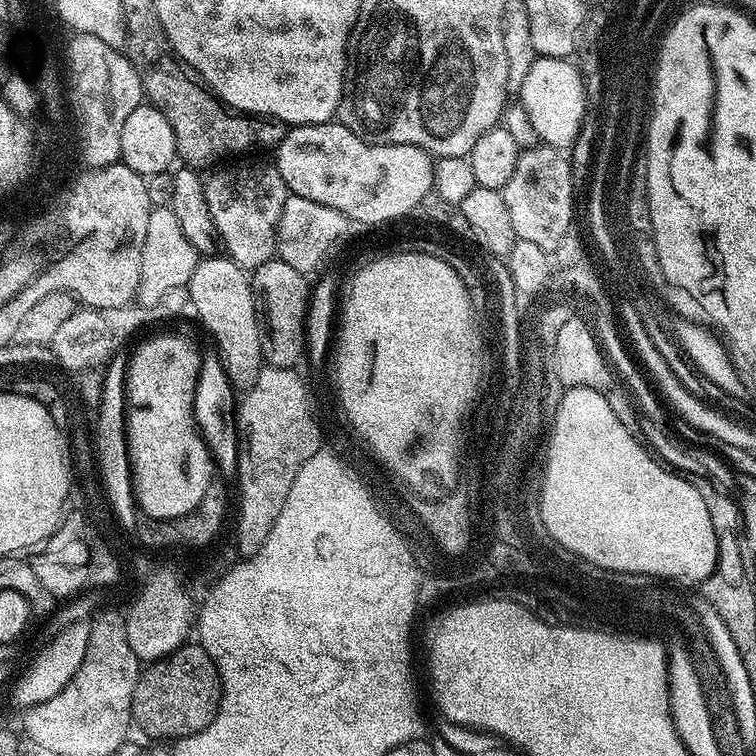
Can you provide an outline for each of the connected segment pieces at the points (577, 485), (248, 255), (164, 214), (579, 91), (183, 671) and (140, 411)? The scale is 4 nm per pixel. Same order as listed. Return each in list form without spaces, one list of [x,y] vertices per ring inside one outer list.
[[[570,388],[563,393],[561,404],[557,408],[556,420],[553,421],[550,435],[546,441],[546,463],[544,465],[544,482],[540,494],[540,510],[545,530],[552,538],[566,550],[579,556],[581,560],[588,560],[598,567],[616,572],[633,572],[653,578],[665,576],[668,580],[696,580],[702,582],[716,569],[716,535],[714,526],[710,522],[710,510],[706,510],[706,502],[702,494],[698,494],[692,480],[670,474],[664,465],[654,459],[651,451],[647,452],[636,441],[637,437],[622,426],[622,422],[610,410],[604,393],[595,392],[589,388]]]
[[[271,163],[244,164],[241,168],[224,168],[221,172],[213,171],[212,177],[204,180],[206,206],[210,210],[210,218],[214,218],[216,233],[220,236],[223,251],[231,260],[245,270],[262,266],[262,262],[276,256],[276,227],[278,218],[282,216],[282,206],[286,206],[286,198],[290,195],[282,174]]]
[[[153,207],[150,222],[146,226],[146,242],[142,242],[142,274],[138,278],[136,291],[139,307],[151,310],[165,293],[187,285],[190,274],[194,274],[197,259],[198,253],[186,239],[172,207]]]
[[[541,56],[530,66],[518,89],[519,107],[547,147],[568,150],[575,143],[583,120],[584,93],[580,69],[571,59]]]
[[[196,642],[185,643],[161,661],[149,663],[135,683],[131,699],[133,725],[150,738],[177,740],[201,732],[219,708],[219,677],[212,659]]]
[[[156,336],[153,340],[143,341],[139,347],[140,356],[136,356],[136,364],[132,364],[132,460],[136,460],[136,481],[133,484],[140,484],[140,500],[144,500],[144,505],[139,511],[158,521],[178,519],[199,506],[207,486],[214,479],[212,453],[209,452],[208,446],[200,434],[200,429],[196,427],[196,415],[194,414],[194,394],[196,393],[196,383],[200,377],[202,352],[201,349],[196,349],[184,336]]]

